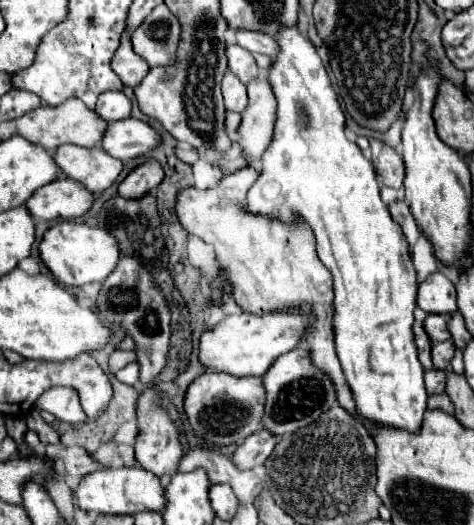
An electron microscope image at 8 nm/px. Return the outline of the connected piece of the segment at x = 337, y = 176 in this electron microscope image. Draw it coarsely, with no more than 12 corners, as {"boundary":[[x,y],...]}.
{"boundary":[[280,26],[248,212],[302,214],[356,412],[418,432],[416,270],[316,46]]}

